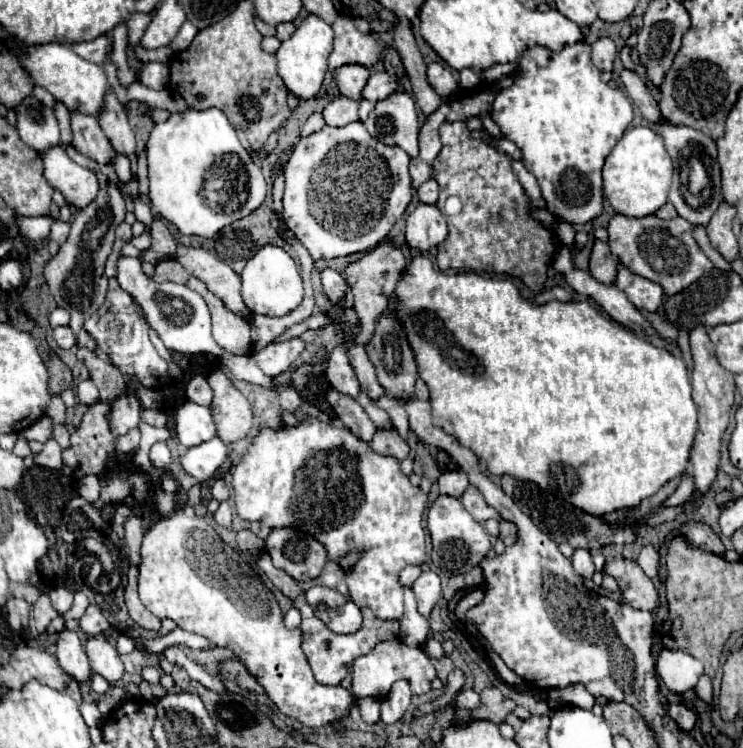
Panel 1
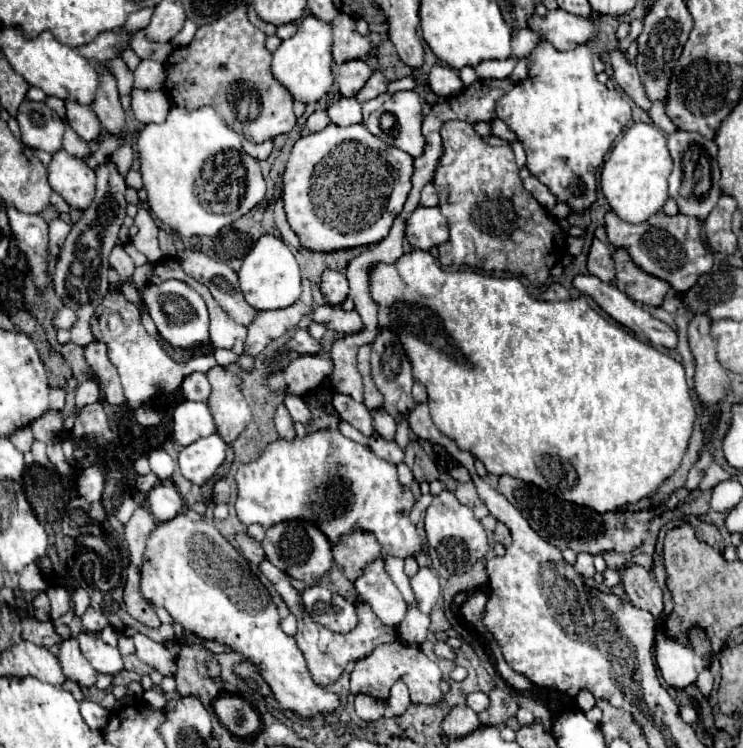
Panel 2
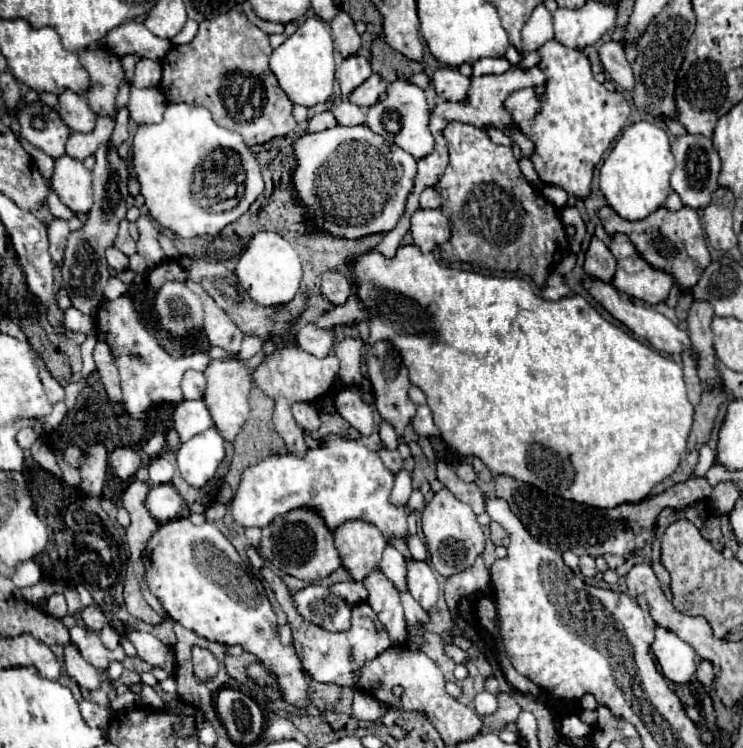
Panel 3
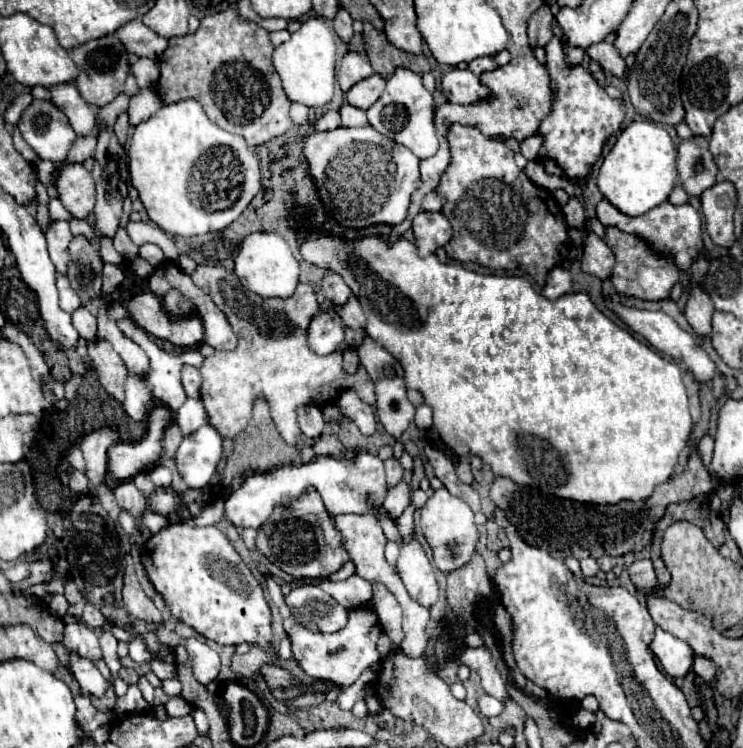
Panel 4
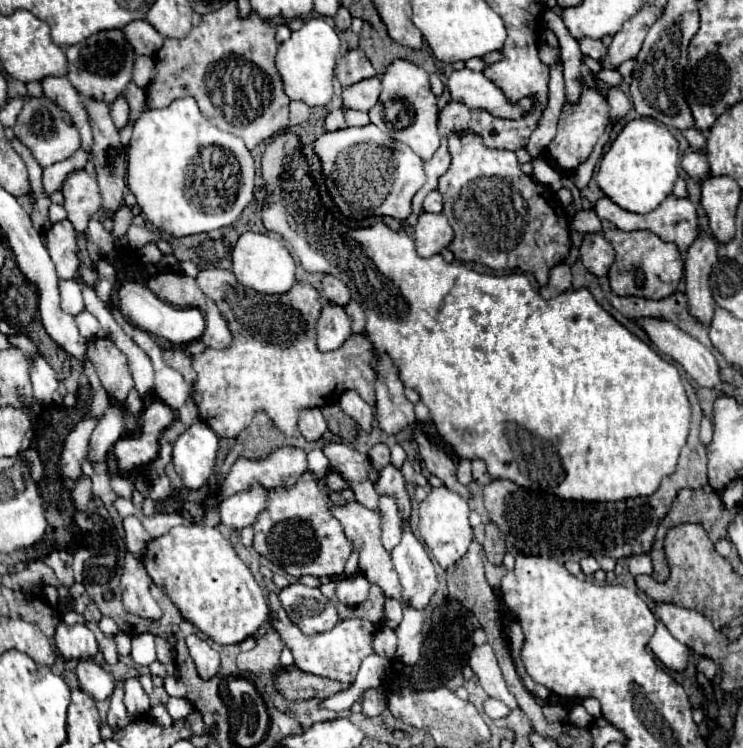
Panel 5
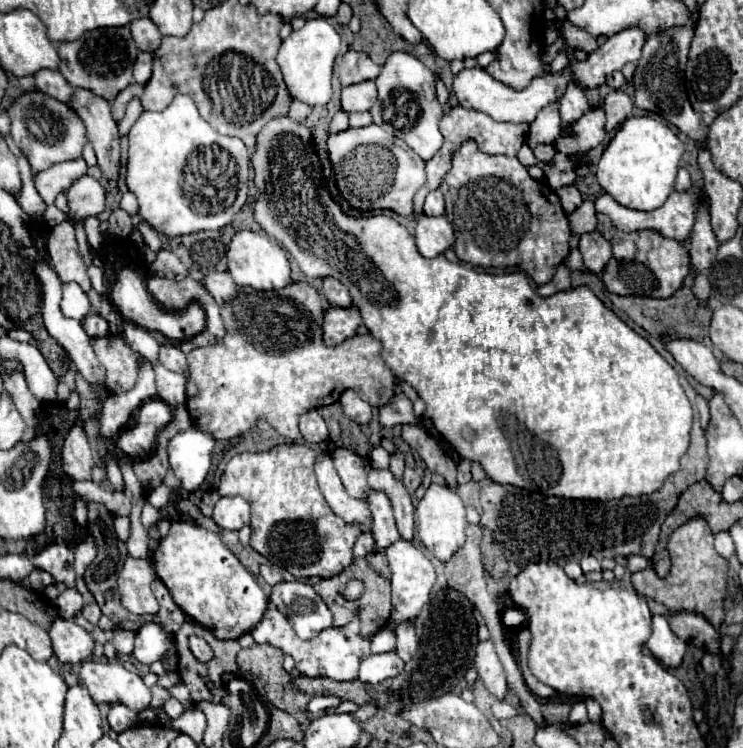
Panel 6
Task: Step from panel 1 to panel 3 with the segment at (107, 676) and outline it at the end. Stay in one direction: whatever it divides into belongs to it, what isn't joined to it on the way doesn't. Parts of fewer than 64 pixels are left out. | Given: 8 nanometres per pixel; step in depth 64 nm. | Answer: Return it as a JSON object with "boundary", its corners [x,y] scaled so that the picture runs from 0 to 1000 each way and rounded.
{"boundary":[[[113,837],[94,840],[94,856],[97,856],[97,861],[105,864],[108,874],[132,896],[143,896],[151,885],[156,885],[156,882],[164,885],[170,877],[162,864],[156,869],[145,869],[135,858],[132,848],[127,848],[124,842],[116,842]]]}

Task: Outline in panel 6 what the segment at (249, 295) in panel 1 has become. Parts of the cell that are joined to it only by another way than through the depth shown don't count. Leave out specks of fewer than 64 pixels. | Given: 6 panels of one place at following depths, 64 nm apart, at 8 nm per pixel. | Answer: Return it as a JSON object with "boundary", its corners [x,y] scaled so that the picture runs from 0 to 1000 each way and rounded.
{"boundary":[[[326,307],[315,313],[304,337],[304,348],[307,364],[312,366],[320,382],[339,382],[342,388],[380,388],[393,377],[388,337],[366,316],[355,310],[345,313],[336,307]]]}

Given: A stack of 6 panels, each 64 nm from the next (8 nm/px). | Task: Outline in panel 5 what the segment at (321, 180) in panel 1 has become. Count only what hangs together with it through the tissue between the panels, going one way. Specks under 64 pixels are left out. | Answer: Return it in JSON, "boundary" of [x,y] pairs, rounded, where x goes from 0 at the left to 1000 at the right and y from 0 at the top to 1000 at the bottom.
{"boundary":[[[503,166],[436,176],[423,187],[423,203],[431,211],[444,265],[450,267],[455,283],[476,297],[501,289],[546,294],[552,289],[555,262],[573,243],[568,211],[560,209],[546,193],[528,187]]]}

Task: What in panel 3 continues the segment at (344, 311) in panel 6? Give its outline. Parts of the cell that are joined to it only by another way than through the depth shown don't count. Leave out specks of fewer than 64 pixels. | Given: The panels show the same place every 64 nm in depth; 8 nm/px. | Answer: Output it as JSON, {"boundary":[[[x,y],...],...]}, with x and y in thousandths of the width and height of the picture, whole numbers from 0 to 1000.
{"boundary":[[[412,433],[409,439],[404,439],[404,444],[398,449],[398,463],[428,476],[428,479],[441,476],[447,463],[450,463],[447,444],[444,441],[428,441],[428,439],[423,439],[423,433]]]}

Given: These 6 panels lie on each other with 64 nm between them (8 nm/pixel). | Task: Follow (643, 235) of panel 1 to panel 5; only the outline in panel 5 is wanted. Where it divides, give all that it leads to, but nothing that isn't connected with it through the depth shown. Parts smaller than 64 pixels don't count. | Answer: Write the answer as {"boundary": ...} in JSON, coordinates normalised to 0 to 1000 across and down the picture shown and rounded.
{"boundary":[[[899,262],[896,270],[891,270],[883,281],[872,283],[872,286],[851,286],[851,283],[843,283],[837,281],[834,275],[829,275],[821,265],[808,265],[799,275],[799,283],[805,286],[808,294],[821,294],[824,299],[829,299],[834,307],[878,307],[883,316],[888,316],[894,324],[904,324],[913,329],[915,340],[923,342],[926,332],[931,329],[931,324],[939,318],[939,286],[937,286],[937,278],[934,273],[921,265],[921,267],[913,267],[907,262]]]}

